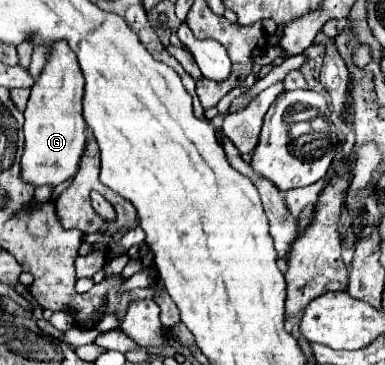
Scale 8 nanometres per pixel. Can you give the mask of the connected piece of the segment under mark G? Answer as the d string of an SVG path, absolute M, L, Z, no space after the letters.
M54 43L48 53L40 79L32 85L32 95L26 105L24 117L24 155L22 155L22 179L34 187L52 185L58 187L70 179L80 163L86 145L86 121L82 115L84 77L72 55L68 43Z

